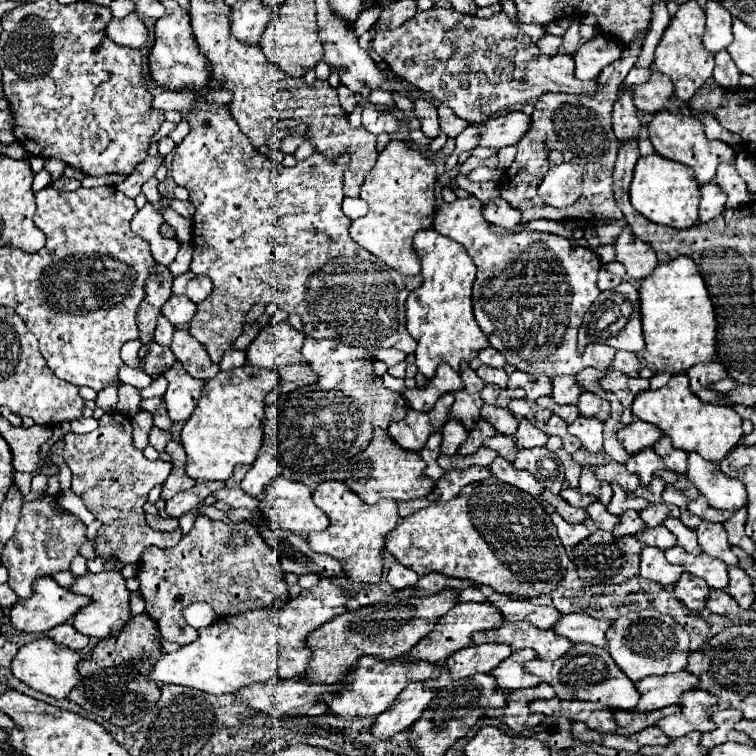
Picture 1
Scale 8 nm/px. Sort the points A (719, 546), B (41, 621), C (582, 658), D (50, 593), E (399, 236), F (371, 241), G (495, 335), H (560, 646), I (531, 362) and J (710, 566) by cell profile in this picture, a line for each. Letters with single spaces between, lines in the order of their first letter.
A
B D
C
E F
G I
H
J

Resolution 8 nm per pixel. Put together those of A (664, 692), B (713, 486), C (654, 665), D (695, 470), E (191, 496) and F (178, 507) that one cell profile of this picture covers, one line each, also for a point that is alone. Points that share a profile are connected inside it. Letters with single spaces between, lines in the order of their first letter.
A
B D
C
E F

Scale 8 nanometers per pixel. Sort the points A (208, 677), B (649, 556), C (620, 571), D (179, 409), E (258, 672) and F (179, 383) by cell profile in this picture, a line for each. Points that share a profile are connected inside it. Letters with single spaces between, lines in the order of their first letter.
A E
B
C
D F

